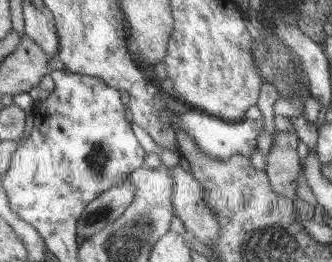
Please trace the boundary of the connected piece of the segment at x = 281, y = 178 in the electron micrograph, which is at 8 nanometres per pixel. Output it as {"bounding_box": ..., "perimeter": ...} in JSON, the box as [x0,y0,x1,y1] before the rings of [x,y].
{"bounding_box":[265,132,301,200],"perimeter":[[[275,132],[273,144],[265,156],[265,172],[273,192],[291,200],[297,196],[297,178],[301,174],[301,160],[295,152],[297,142],[295,132]]]}

